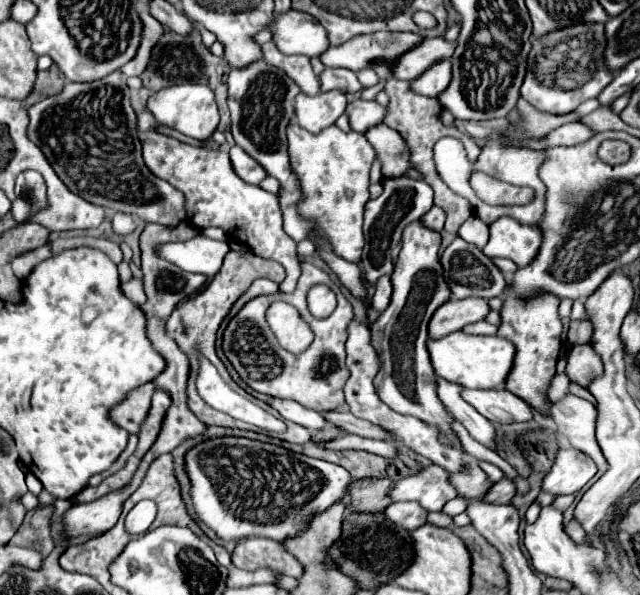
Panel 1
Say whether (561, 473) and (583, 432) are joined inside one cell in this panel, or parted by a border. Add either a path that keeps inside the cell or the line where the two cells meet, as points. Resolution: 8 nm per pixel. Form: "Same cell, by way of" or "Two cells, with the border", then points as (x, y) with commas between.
Two cells, with the border (567, 445), (588, 454), (598, 467), (596, 475), (575, 495)

